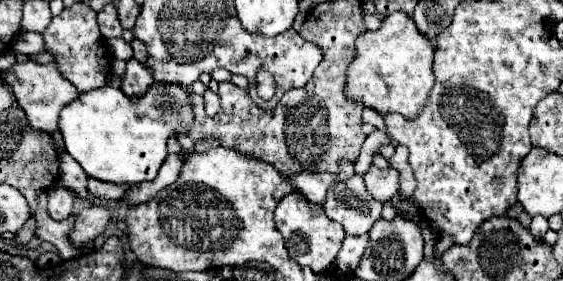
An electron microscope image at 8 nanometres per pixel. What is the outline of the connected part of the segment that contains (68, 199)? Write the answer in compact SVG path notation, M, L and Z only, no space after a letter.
M54 184L50 190L48 190L48 214L54 218L54 220L64 220L72 214L72 208L74 208L74 192L62 184Z

